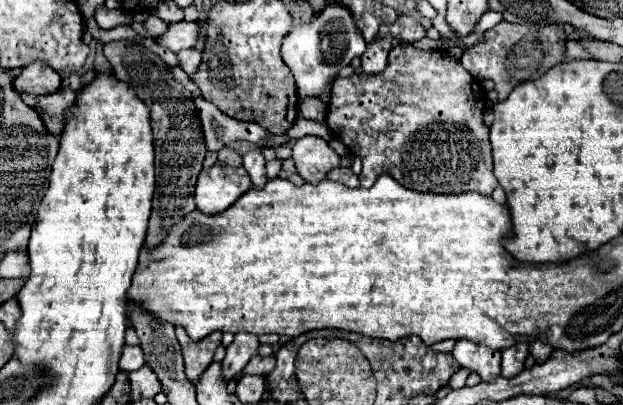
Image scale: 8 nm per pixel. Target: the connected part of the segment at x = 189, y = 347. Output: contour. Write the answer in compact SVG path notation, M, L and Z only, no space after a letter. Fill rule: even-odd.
M176 327L176 337L182 345L182 355L184 355L184 363L186 363L186 377L192 383L198 383L204 369L212 363L214 351L220 345L222 333L216 331L208 337L204 337L202 341L192 341L186 331L182 327Z

